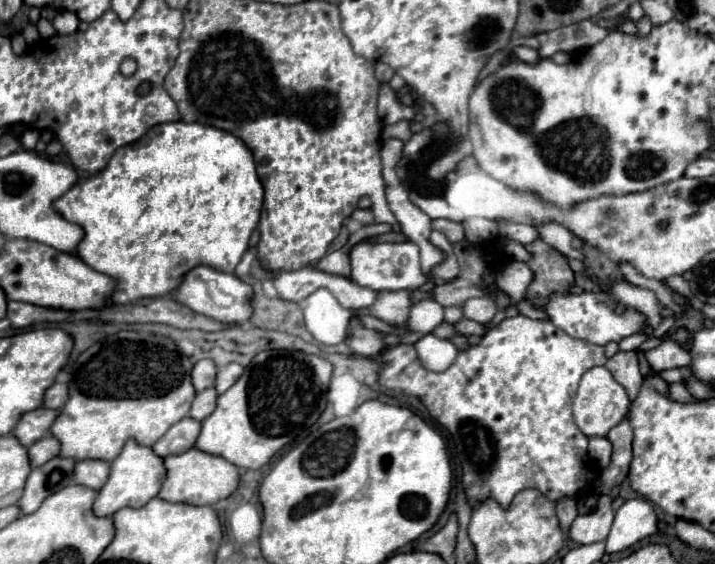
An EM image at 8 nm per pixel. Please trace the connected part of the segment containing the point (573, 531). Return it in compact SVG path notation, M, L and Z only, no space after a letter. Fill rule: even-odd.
M601 495L597 499L597 507L591 513L579 513L569 527L569 537L575 543L589 545L595 541L605 541L611 531L611 521L615 517L613 499L609 495Z

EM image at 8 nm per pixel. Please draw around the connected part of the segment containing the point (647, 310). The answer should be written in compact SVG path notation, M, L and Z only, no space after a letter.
M615 281L613 289L611 289L611 297L617 301L617 309L625 309L625 307L633 307L639 309L641 313L647 315L647 323L651 327L657 327L661 323L661 305L655 297L653 291L625 283L625 281Z

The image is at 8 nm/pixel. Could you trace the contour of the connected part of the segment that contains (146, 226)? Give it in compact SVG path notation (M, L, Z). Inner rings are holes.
M173 121L173 123L163 123L163 125L157 125L157 127L149 129L137 143L119 147L115 151L115 155L111 157L109 165L101 173L97 173L95 177L89 177L87 181L77 183L67 193L65 201L69 203L69 209L71 209L71 215L73 215L71 221L79 223L85 229L85 233L87 233L85 241L81 241L77 246L79 257L89 267L93 267L95 271L103 271L103 273L115 277L119 281L119 287L115 289L111 299L117 305L127 305L127 303L135 303L135 301L139 301L143 297L163 297L163 295L169 295L171 289L175 289L175 285L179 285L179 277L183 277L183 273L187 273L187 269L193 269L195 265L211 265L211 267L215 267L219 271L233 273L235 265L241 261L243 253L249 247L249 237L251 237L253 229L259 223L259 215L261 215L261 207L263 207L263 185L261 185L259 177L257 177L253 151L241 139L237 139L233 133L217 129L217 127L201 125L201 123Z

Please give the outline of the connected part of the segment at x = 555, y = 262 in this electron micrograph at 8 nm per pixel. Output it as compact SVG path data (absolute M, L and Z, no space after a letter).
M541 239L525 245L525 249L531 253L527 265L533 271L533 281L527 287L525 299L533 307L545 307L551 293L571 293L569 289L575 285L575 273L565 255Z

